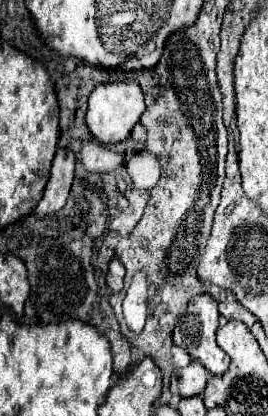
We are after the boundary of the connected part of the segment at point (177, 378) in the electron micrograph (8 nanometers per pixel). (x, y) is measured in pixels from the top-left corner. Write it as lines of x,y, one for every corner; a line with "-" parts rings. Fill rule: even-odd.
190,362
186,368
176,368
170,380
172,394
178,394
182,398
188,396
200,396
208,384
208,370
200,362

